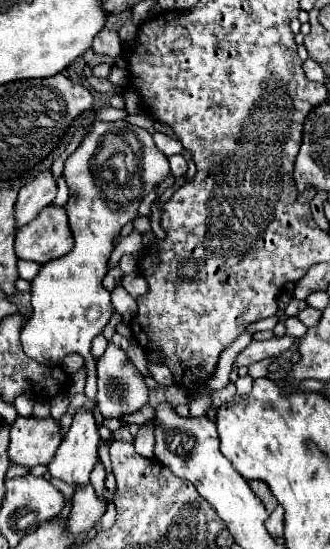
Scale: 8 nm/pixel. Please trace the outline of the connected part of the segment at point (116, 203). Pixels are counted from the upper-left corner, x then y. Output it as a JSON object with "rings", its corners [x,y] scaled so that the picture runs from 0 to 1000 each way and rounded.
{"rings":[[[282,220],[245,264],[203,286],[191,311],[191,326],[209,341],[197,384],[227,450],[203,464],[136,479],[94,512],[100,570],[64,603],[70,639],[88,654],[136,668],[185,668],[191,650],[215,643],[252,650],[264,668],[255,716],[288,732],[282,754],[297,778],[309,776],[312,758],[291,727],[294,678],[276,625],[342,574],[336,541],[330,530],[306,523],[306,508],[324,501],[342,435],[361,428],[367,413],[415,392],[421,370],[445,352],[476,344],[512,319],[512,293],[470,268],[445,235],[391,228],[385,220]]]}

